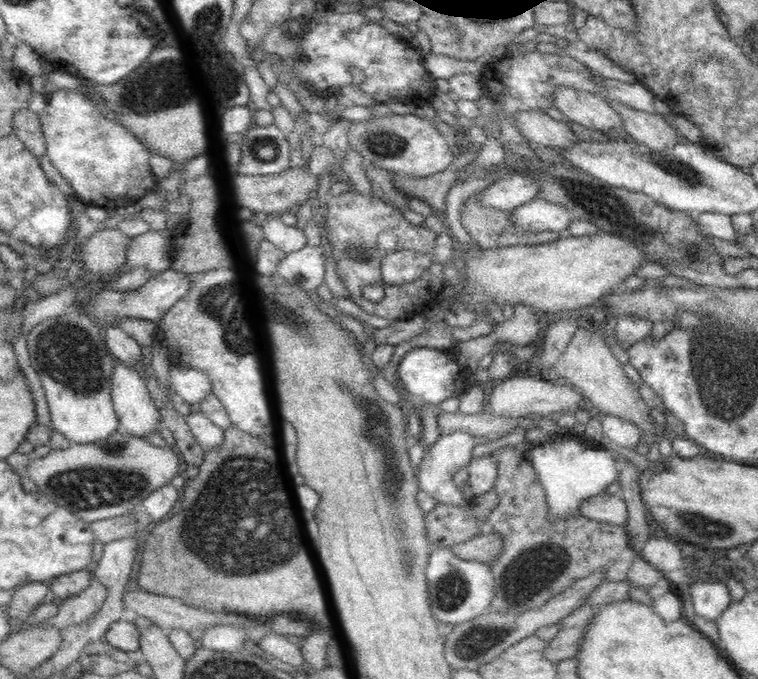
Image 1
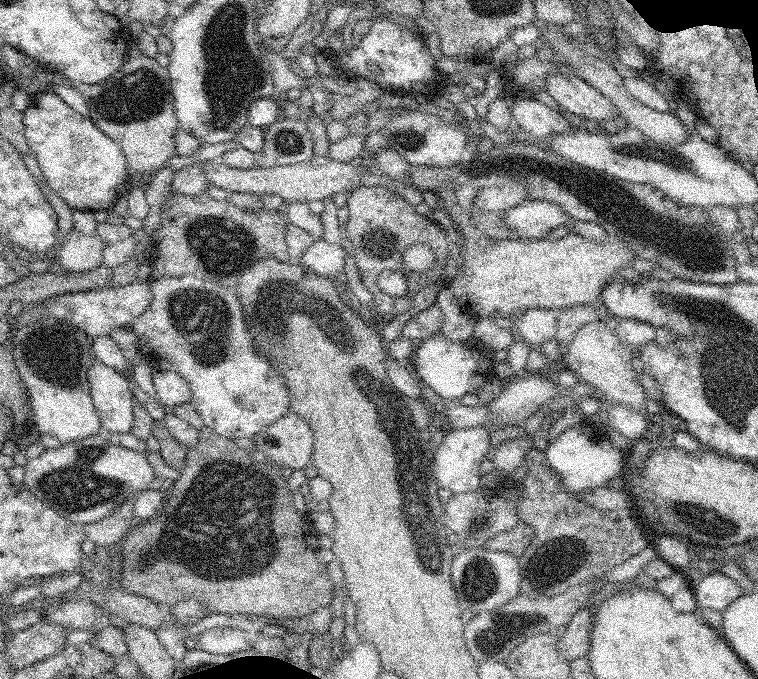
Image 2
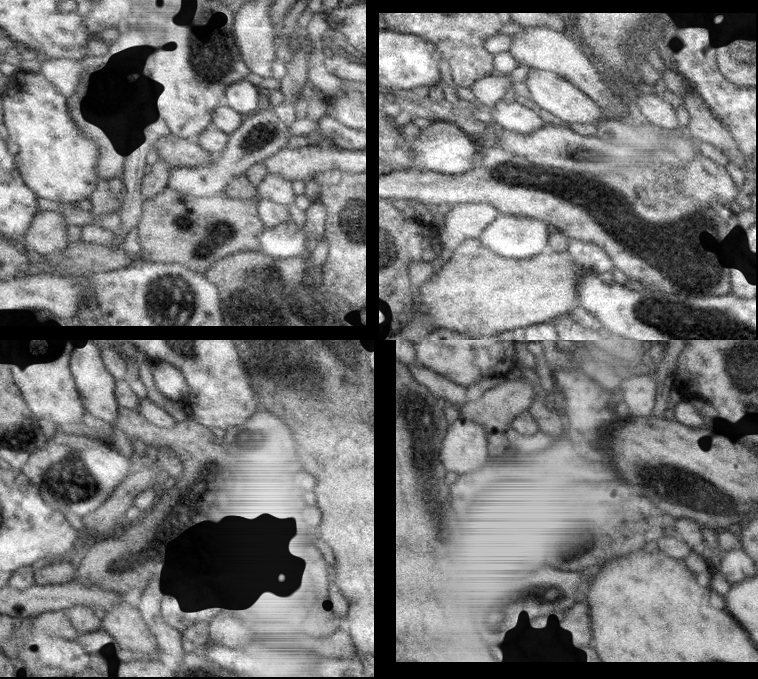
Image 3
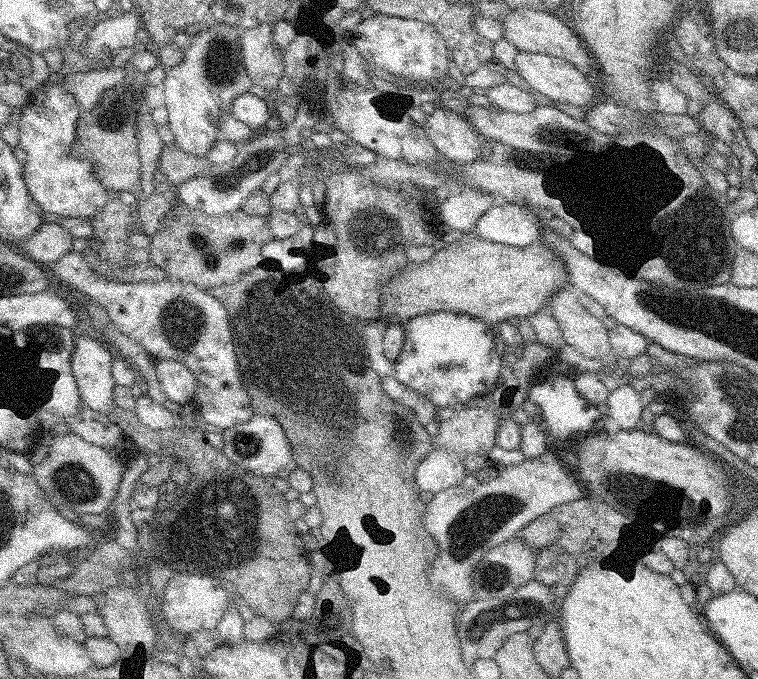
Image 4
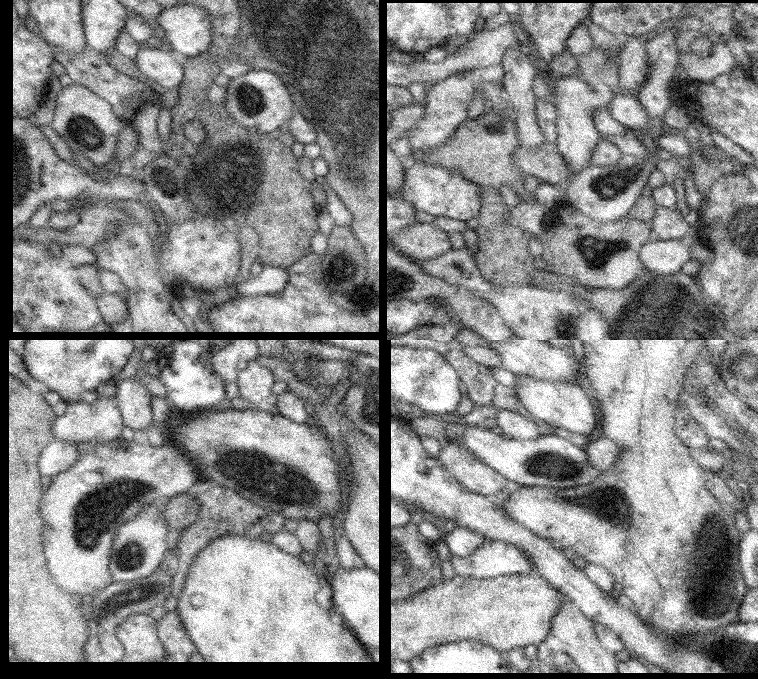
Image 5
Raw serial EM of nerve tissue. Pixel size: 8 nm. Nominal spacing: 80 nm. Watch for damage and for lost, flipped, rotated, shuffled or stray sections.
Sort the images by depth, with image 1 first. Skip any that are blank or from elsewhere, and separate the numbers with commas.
1, 2, 3, 4, 5

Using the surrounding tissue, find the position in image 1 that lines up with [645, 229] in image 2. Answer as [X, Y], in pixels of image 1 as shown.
[637, 231]

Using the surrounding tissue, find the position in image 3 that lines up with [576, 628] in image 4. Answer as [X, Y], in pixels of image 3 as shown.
[592, 610]

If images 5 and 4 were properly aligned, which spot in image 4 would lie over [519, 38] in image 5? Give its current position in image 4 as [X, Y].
[132, 35]

